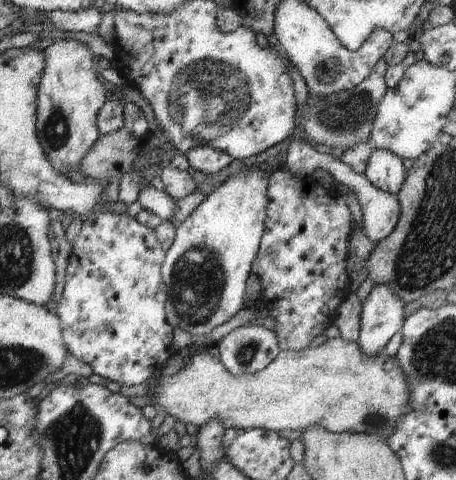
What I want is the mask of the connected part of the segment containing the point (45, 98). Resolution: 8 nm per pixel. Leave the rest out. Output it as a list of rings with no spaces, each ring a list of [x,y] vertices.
[[[77,40],[55,41],[43,50],[43,56],[45,68],[37,88],[36,136],[57,172],[78,177],[81,160],[101,136],[96,121],[107,101],[104,80],[99,80],[92,51]]]

